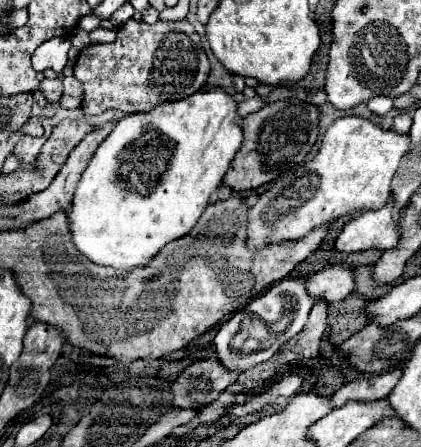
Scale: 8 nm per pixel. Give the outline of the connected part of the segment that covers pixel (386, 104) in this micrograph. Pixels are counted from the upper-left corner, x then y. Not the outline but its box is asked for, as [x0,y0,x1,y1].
[368,95,394,115]

